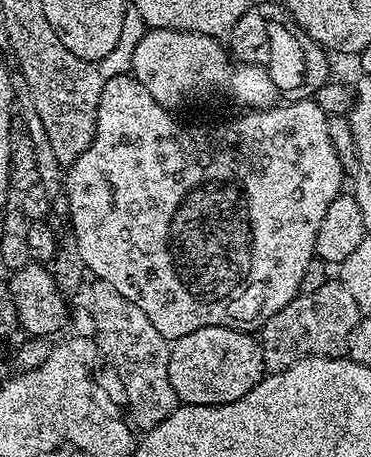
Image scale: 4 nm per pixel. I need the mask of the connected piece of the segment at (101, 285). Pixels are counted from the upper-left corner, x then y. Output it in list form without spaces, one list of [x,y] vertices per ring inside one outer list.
[[[94,280],[92,284],[88,286],[89,309],[93,312],[97,345],[121,376],[121,385],[129,400],[127,420],[134,430],[151,430],[160,421],[167,419],[167,415],[171,415],[179,404],[175,387],[171,387],[169,374],[171,343],[155,329],[147,315],[139,307],[135,307],[131,299],[123,299],[123,295],[119,295],[119,291],[111,287],[111,283]]]

